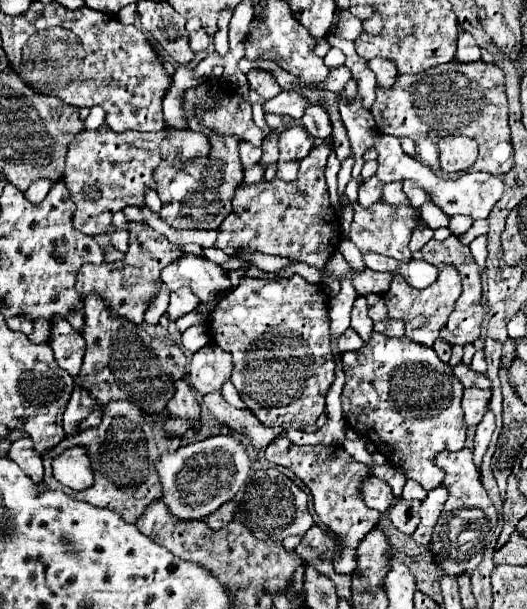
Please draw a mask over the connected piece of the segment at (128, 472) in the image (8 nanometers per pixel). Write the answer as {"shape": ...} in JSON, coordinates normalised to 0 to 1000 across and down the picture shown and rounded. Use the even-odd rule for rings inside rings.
{"shape":[[[216,660],[197,670],[197,690],[182,703],[167,703],[156,709],[156,716],[125,716],[118,729],[110,729],[99,742],[91,742],[83,752],[83,791],[91,795],[91,805],[114,805],[129,811],[140,821],[167,824],[186,834],[209,834],[224,841],[239,857],[258,857],[262,847],[273,841],[273,834],[307,814],[307,791],[296,775],[296,759],[307,745],[330,742],[342,732],[342,719],[315,719],[319,709],[311,709],[300,696],[281,696],[269,690],[269,673],[258,663]],[[156,732],[163,736],[171,749],[171,762],[178,772],[178,795],[163,805],[133,805],[118,798],[99,782],[99,755],[114,749],[125,736]]]}

